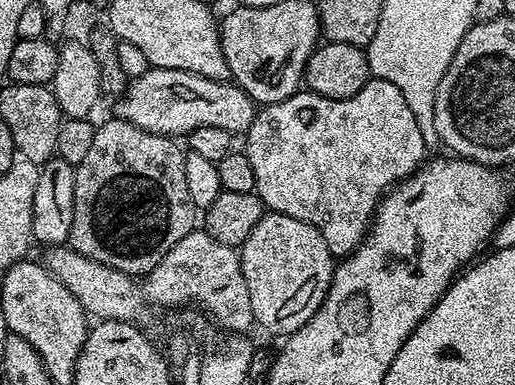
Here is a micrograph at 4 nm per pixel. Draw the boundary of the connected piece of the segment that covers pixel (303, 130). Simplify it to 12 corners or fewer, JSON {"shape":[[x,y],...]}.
{"shape":[[393,82],[262,105],[255,195],[335,258],[425,160]]}

